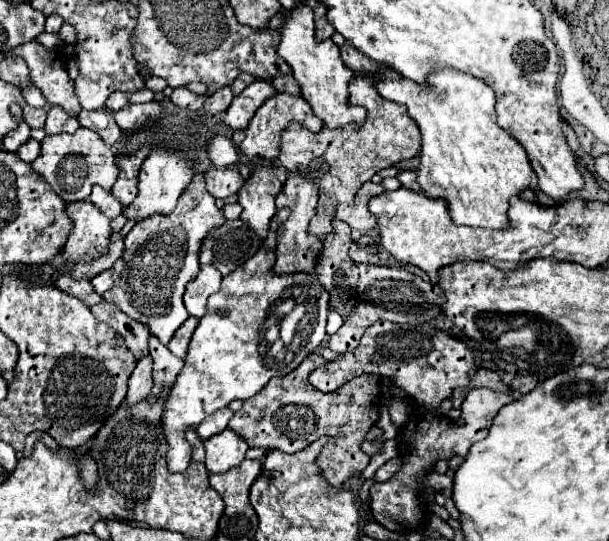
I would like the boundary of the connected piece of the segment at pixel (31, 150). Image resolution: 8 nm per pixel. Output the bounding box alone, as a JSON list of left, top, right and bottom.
[16,140,40,164]

